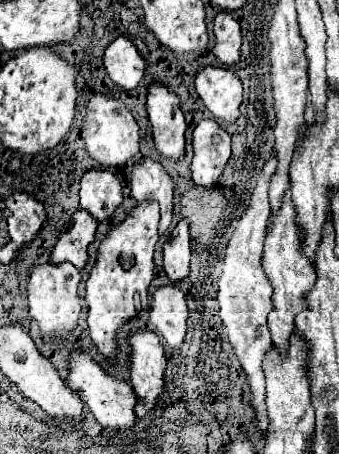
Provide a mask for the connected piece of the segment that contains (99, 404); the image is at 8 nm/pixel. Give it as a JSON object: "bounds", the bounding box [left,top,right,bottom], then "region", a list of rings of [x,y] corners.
{"bounds":[66,352,138,430],"region":[[[72,352],[70,354],[70,370],[68,370],[66,380],[72,382],[72,386],[76,386],[76,392],[84,394],[86,406],[90,408],[90,412],[94,414],[96,422],[102,428],[110,428],[110,430],[134,428],[134,424],[138,420],[134,414],[134,406],[138,404],[136,392],[132,392],[132,386],[128,382],[106,374],[102,370],[102,366],[92,360],[90,354],[84,354],[84,352]]]}

